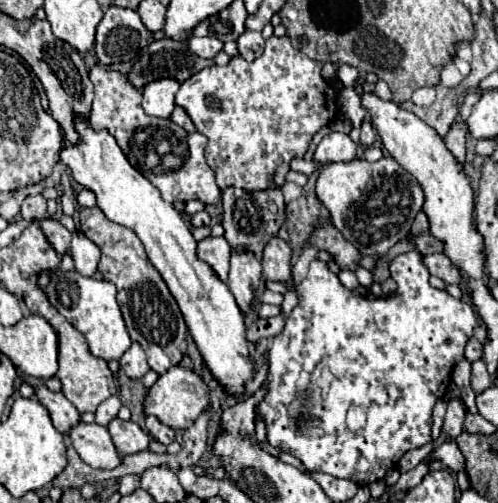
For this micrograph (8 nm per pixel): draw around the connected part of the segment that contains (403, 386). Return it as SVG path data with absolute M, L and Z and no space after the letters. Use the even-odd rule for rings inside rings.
M419 251L395 257L389 271L397 283L397 293L383 299L363 299L343 287L325 261L311 261L307 277L295 285L299 303L287 317L283 331L273 337L267 353L267 395L257 405L255 417L255 421L265 421L267 441L271 439L275 449L291 453L309 471L323 471L357 485L383 479L407 451L431 441L431 409L445 395L451 383L451 371L463 359L465 345L479 325L473 305L431 287L429 271ZM303 367L327 367L335 375L311 431L303 427L303 423L311 423L311 415L299 415L299 403L287 405L287 387L297 387Z

